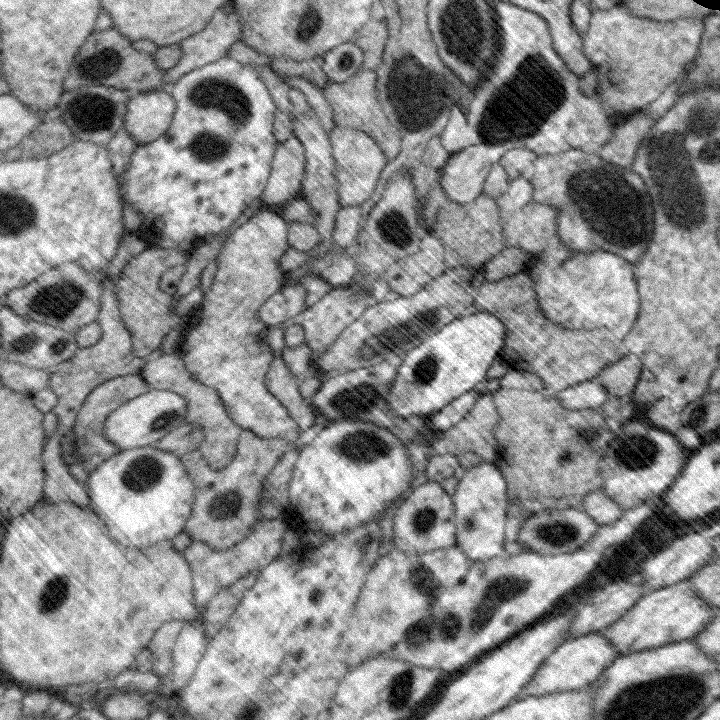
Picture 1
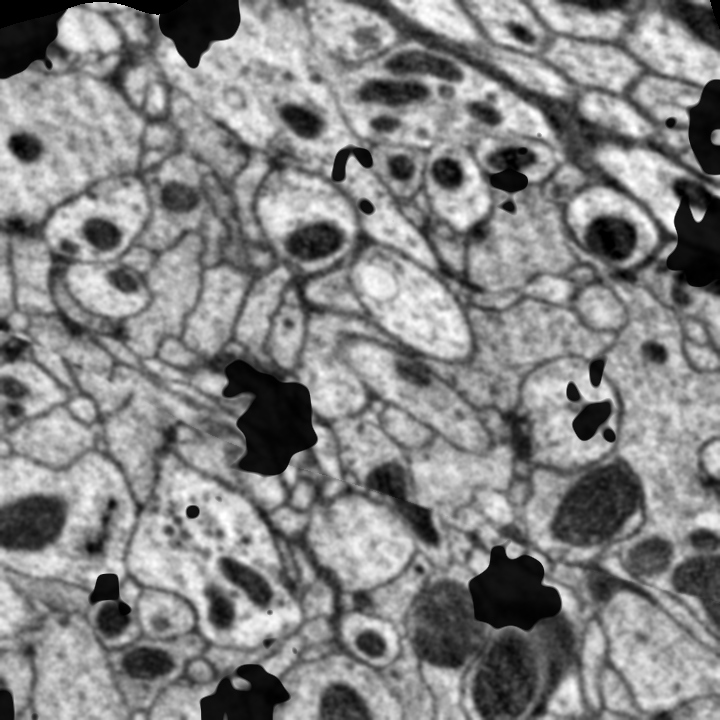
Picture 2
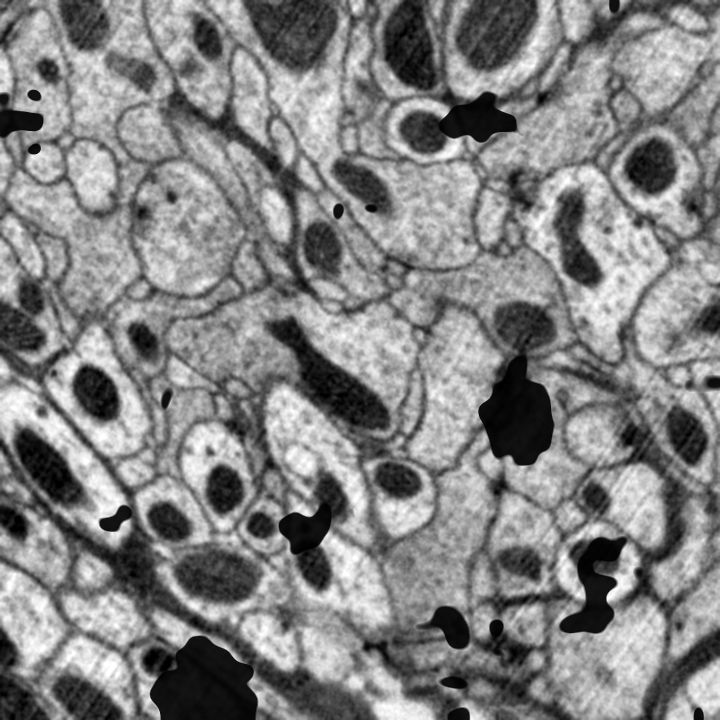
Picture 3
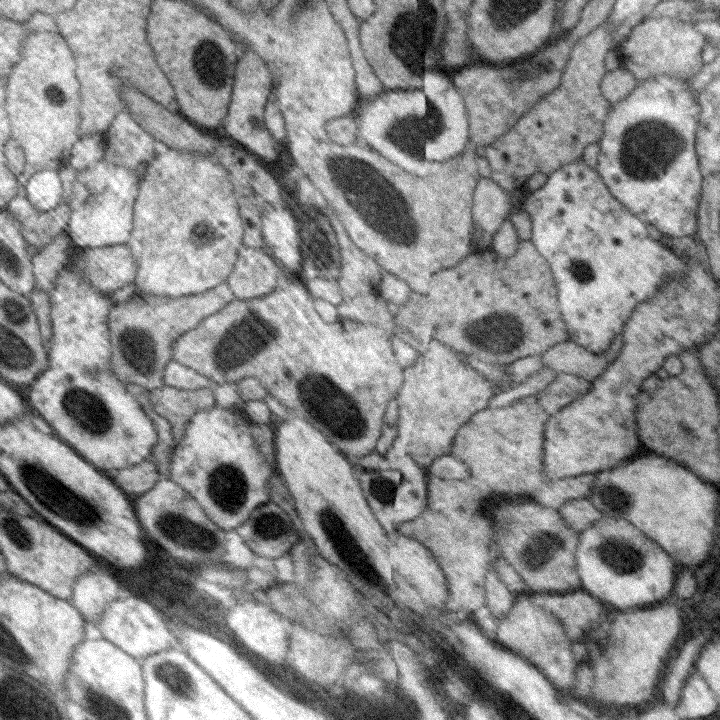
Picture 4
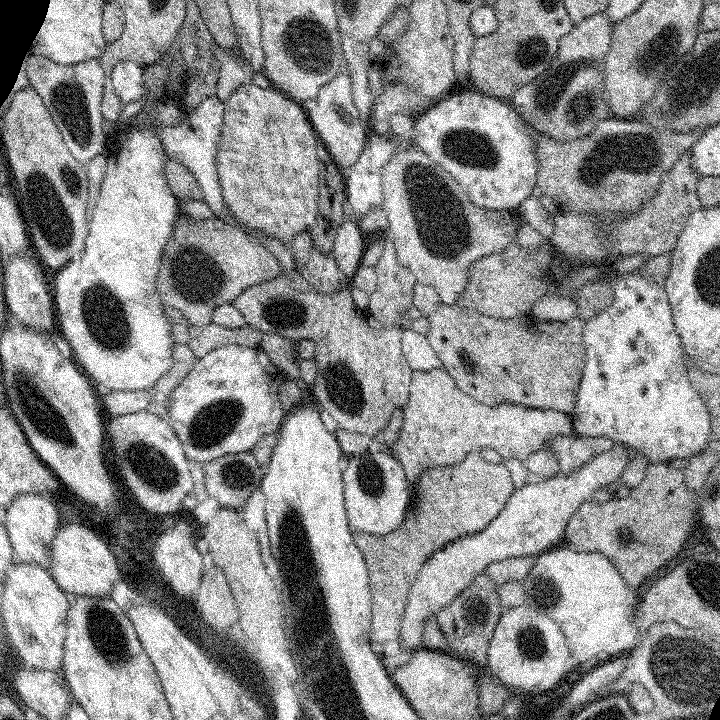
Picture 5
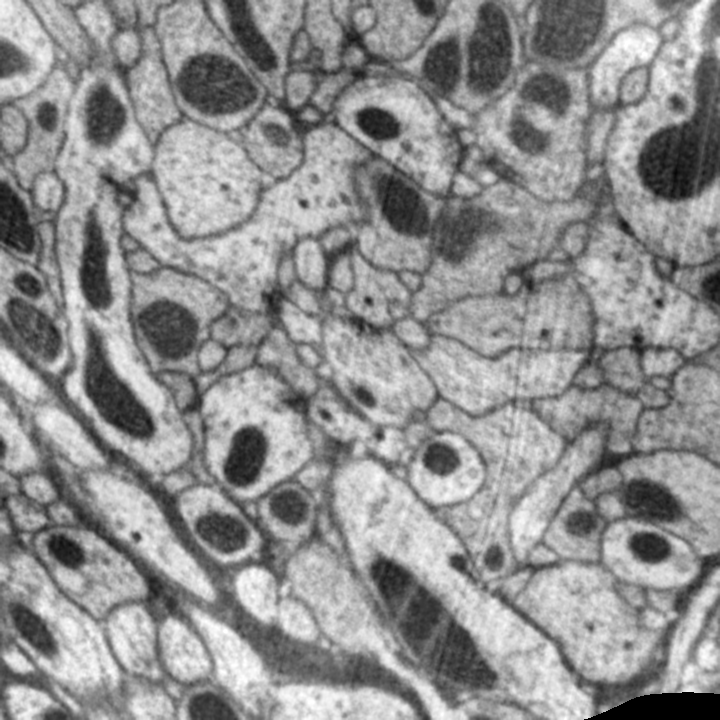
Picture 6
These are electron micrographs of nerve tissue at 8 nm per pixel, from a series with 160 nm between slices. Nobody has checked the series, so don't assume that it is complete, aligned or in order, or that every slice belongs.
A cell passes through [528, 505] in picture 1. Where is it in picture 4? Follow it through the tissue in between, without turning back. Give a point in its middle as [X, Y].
[177, 408]

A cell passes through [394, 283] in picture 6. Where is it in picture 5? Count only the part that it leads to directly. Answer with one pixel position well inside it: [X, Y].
[393, 293]

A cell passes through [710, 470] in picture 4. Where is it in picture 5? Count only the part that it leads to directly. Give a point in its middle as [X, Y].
[643, 532]

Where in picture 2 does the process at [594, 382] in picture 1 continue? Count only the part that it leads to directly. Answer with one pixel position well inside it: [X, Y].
[560, 290]

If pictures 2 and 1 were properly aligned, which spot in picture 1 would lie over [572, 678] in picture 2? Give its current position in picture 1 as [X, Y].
[537, 41]

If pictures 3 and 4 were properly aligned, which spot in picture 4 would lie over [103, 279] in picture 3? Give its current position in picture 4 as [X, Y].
[88, 298]

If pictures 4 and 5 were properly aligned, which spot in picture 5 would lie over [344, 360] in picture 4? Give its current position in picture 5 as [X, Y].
[365, 344]

